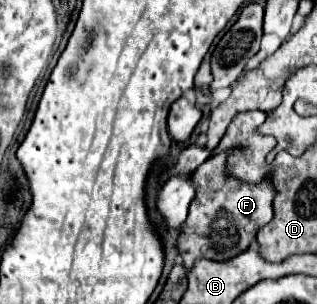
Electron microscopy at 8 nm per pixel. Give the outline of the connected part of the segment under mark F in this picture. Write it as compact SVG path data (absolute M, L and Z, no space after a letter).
M223 152L205 160L193 172L193 182L197 186L197 196L189 206L189 216L177 238L177 248L187 270L191 270L199 258L229 260L247 250L257 230L273 218L275 198L271 176L265 176L259 184L245 184L227 172L227 154Z

